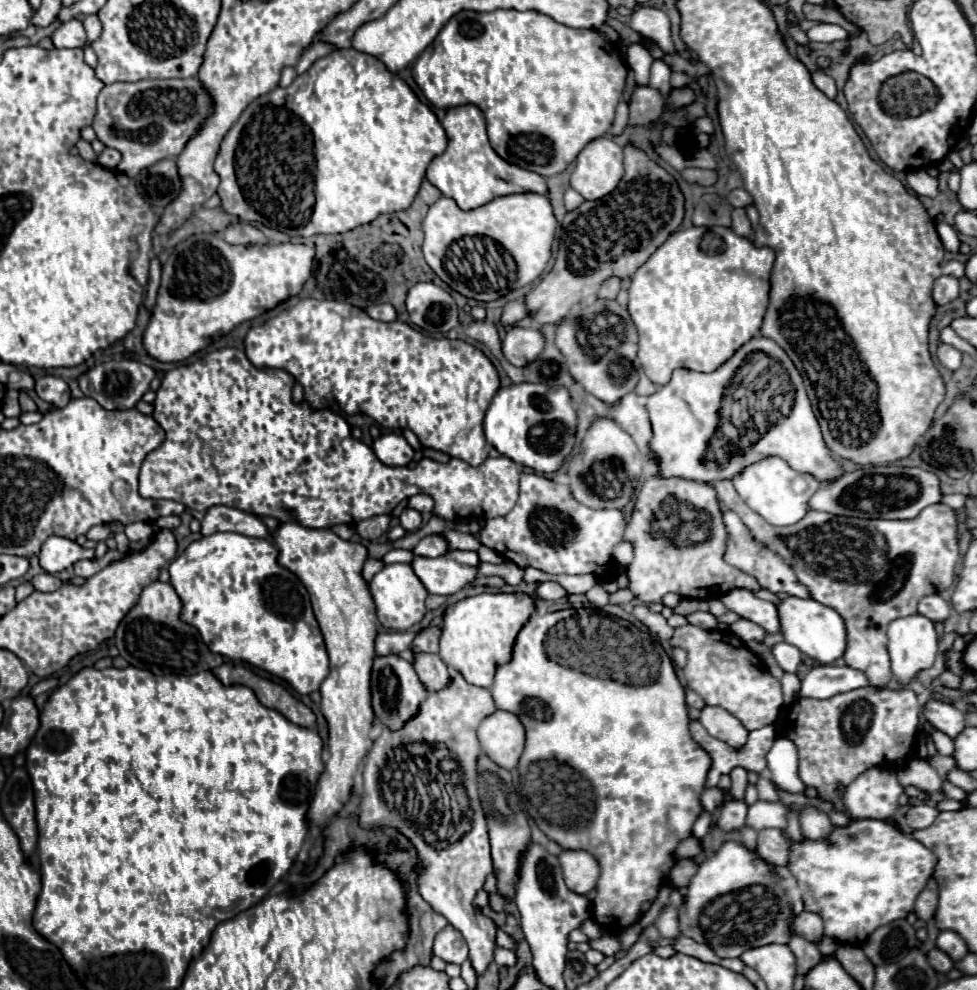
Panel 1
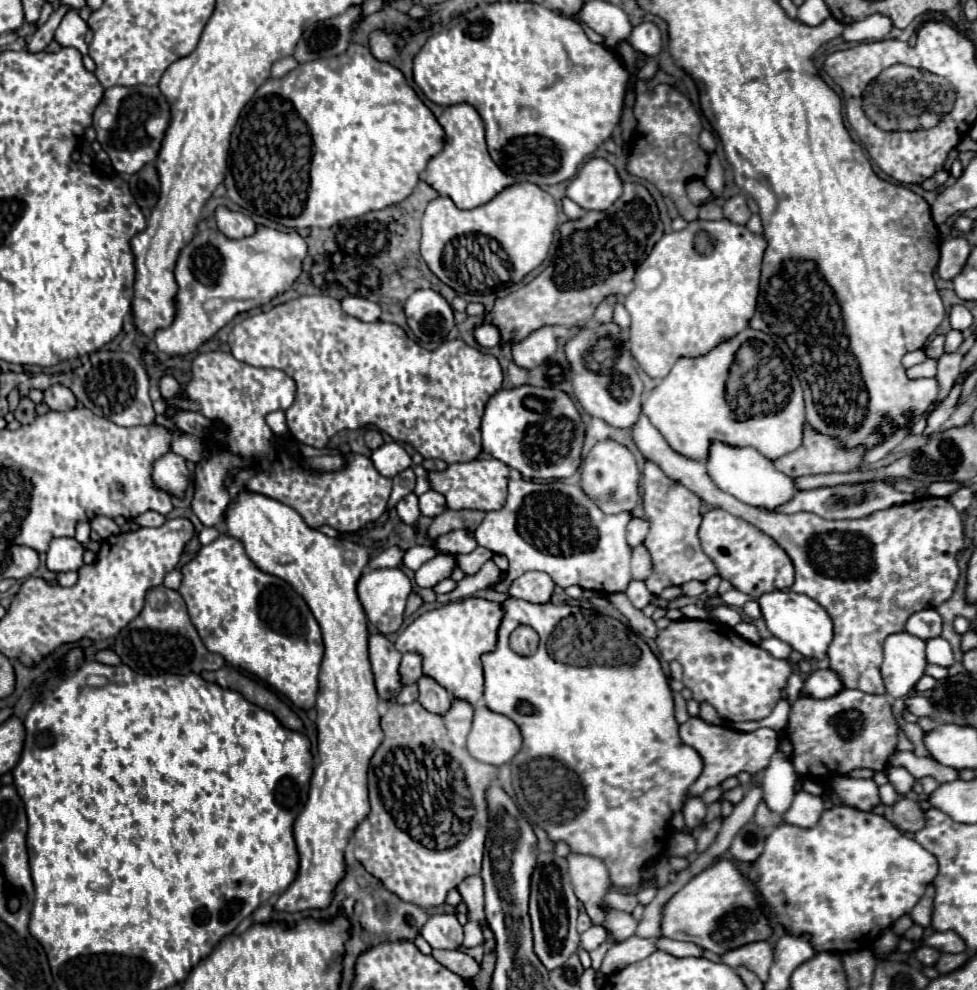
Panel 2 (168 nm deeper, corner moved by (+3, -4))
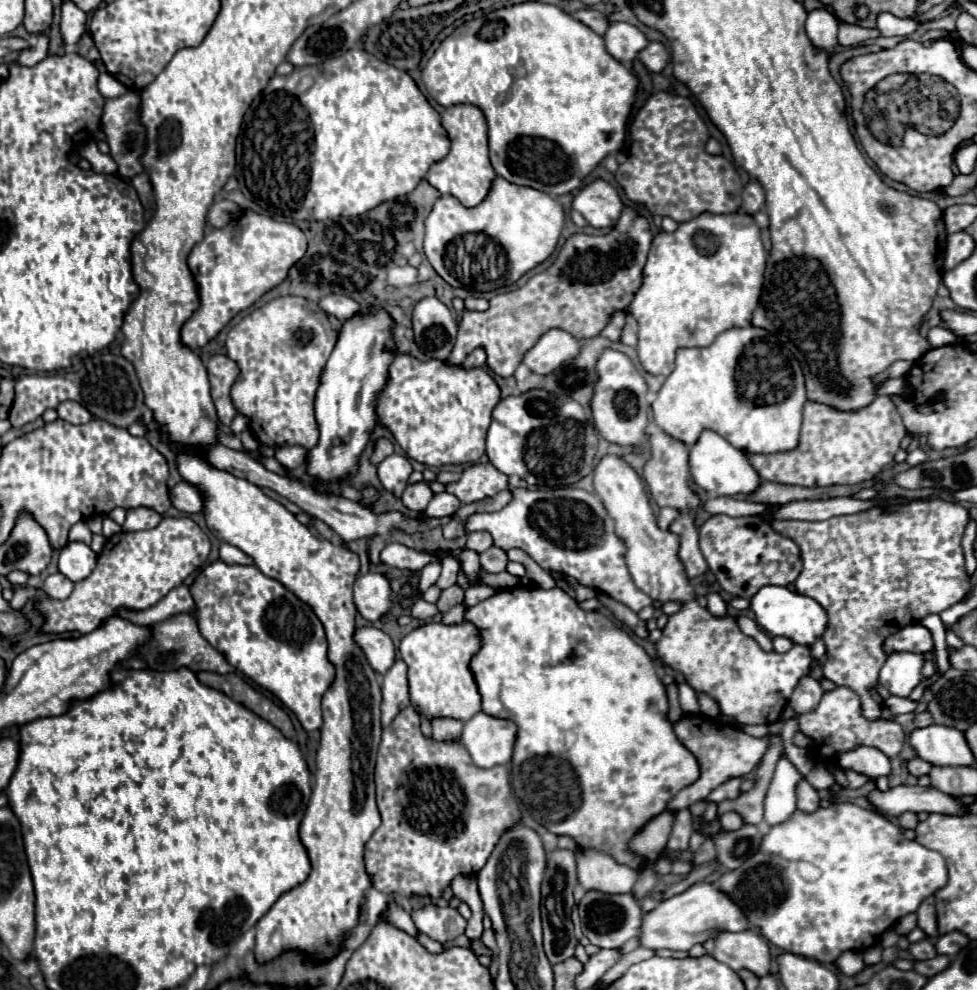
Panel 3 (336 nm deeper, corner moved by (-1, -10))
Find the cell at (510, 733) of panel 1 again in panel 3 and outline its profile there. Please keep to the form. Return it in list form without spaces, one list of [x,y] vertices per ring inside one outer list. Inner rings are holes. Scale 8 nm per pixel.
[[[477,712],[471,720],[465,722],[461,742],[479,768],[493,768],[497,764],[511,762],[515,736],[515,722]]]

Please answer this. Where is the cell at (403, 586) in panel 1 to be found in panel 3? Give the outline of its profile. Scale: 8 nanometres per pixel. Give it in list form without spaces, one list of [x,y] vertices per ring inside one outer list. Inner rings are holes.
[[[367,572],[359,576],[353,584],[353,600],[355,600],[357,612],[365,620],[377,622],[393,608],[391,582],[383,574]]]

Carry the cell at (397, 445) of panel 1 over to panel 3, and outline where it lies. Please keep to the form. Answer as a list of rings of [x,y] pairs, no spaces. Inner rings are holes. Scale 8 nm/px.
[[[399,454],[387,456],[377,466],[377,474],[379,474],[383,488],[393,492],[395,496],[403,494],[403,490],[407,488],[407,478],[409,478],[411,472],[413,472],[413,468],[411,468],[409,460],[405,456],[399,456]]]

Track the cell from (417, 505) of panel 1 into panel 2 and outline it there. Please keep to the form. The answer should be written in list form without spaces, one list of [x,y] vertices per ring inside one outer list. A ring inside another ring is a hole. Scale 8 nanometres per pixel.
[[[429,490],[429,492],[425,492],[425,494],[419,496],[419,508],[421,508],[423,516],[435,518],[435,516],[439,516],[447,508],[445,496],[439,494],[439,492],[435,492],[435,490]]]

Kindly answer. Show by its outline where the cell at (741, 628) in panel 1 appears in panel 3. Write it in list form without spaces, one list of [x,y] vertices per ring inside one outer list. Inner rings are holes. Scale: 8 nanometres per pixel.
[[[711,592],[707,596],[707,610],[713,614],[713,616],[729,616],[727,614],[727,604],[723,602],[723,598],[717,594],[717,592]]]

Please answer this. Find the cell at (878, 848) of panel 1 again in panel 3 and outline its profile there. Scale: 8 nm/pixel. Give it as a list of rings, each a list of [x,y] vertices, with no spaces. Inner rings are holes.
[[[833,804],[813,814],[797,810],[787,822],[771,826],[759,852],[749,856],[737,870],[723,874],[719,888],[743,908],[753,928],[759,928],[771,944],[821,964],[833,964],[847,950],[863,952],[875,946],[887,928],[915,912],[945,882],[947,866],[939,852],[907,840],[897,824],[877,812],[855,804]]]

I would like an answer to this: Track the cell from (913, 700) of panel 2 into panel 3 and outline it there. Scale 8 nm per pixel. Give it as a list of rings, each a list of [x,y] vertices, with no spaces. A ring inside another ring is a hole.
[[[891,696],[889,700],[885,700],[885,706],[893,714],[909,714],[909,712],[917,710],[917,702],[909,700],[909,698],[899,698],[899,696]]]

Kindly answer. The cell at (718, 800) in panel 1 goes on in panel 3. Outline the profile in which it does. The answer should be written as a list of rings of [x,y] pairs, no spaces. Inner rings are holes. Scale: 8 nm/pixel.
[[[679,810],[675,824],[673,824],[673,832],[669,836],[669,842],[665,846],[665,850],[675,850],[675,852],[683,852],[689,848],[689,838],[695,832],[693,826],[693,814],[689,810]]]

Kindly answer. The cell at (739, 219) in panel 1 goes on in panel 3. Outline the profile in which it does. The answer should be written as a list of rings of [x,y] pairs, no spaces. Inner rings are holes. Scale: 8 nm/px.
[[[751,180],[751,182],[747,184],[747,188],[743,190],[743,206],[741,206],[741,208],[743,208],[747,214],[755,214],[755,212],[759,212],[763,206],[765,206],[765,192],[763,192],[763,188],[761,188],[759,182]]]

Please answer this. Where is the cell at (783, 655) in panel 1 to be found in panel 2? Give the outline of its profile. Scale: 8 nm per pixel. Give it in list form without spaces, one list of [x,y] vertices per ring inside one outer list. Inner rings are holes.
[[[775,636],[763,640],[763,642],[761,642],[761,648],[765,648],[765,650],[767,650],[769,654],[773,654],[775,658],[789,658],[789,656],[791,656],[791,646],[785,644],[783,640],[775,638]]]

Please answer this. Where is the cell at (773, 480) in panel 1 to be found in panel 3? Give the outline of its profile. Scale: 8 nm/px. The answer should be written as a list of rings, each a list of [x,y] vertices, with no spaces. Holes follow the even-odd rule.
[[[703,430],[697,444],[691,446],[689,468],[691,468],[691,476],[693,476],[695,484],[713,496],[751,494],[751,492],[755,492],[755,488],[759,488],[759,484],[763,484],[761,476],[755,472],[755,468],[751,468],[749,456],[745,452],[737,450],[735,446],[731,446],[727,440],[723,440],[723,436],[719,436],[717,432],[711,432],[711,430]]]

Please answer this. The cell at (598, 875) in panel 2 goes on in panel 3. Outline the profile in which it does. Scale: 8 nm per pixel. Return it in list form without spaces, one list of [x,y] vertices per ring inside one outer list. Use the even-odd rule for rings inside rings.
[[[579,850],[577,878],[585,890],[597,890],[603,894],[631,894],[637,872],[617,864],[611,856],[597,850]]]

